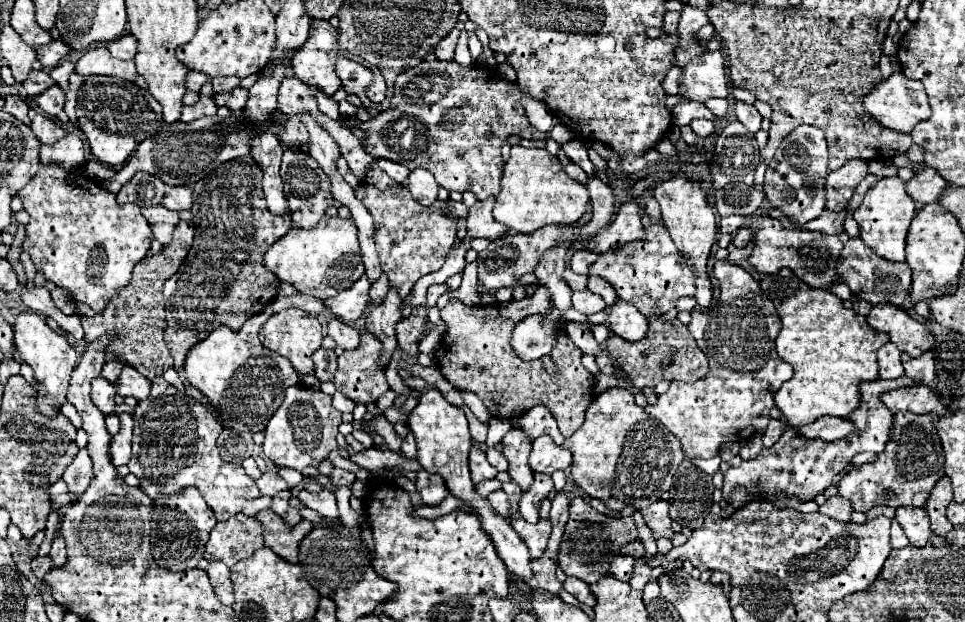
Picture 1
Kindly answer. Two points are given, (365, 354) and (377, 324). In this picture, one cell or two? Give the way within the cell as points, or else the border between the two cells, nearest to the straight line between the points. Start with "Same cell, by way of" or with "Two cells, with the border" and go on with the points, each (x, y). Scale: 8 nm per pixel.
Two cells, with the border (364, 330), (370, 332), (382, 343), (383, 351), (379, 356), (377, 366), (384, 369)

